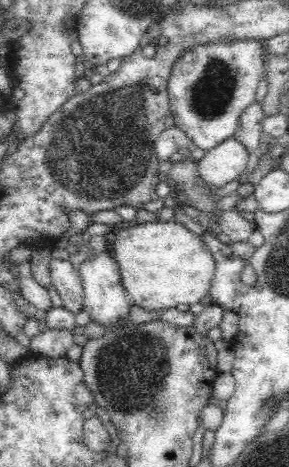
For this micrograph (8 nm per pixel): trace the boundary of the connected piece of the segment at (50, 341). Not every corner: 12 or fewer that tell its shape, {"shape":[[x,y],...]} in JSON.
{"shape":[[45,327],[31,338],[30,350],[58,357],[74,343],[68,329]]}

